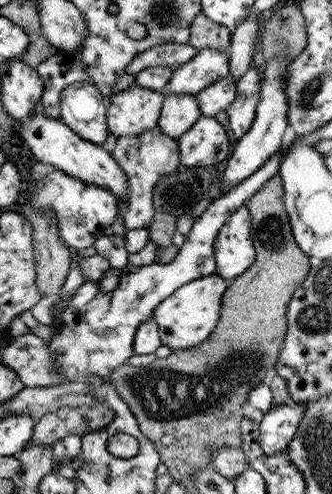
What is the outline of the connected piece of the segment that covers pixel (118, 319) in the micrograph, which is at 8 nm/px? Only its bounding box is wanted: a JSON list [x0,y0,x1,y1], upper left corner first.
[46,145,289,382]

